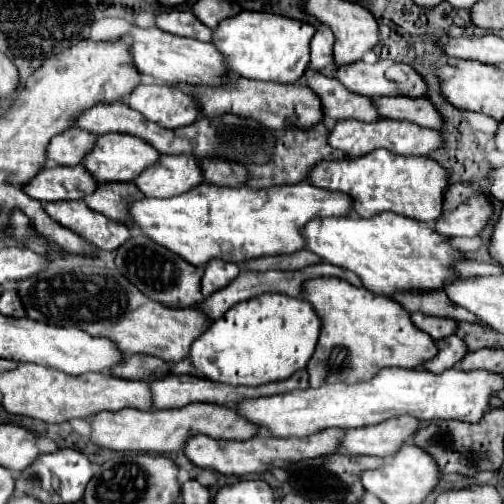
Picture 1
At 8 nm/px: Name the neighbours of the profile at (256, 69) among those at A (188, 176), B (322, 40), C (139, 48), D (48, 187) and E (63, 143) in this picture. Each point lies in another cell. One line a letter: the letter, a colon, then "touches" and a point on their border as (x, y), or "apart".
A: apart
B: touches (309, 45)
C: touches (222, 57)
D: apart
E: apart

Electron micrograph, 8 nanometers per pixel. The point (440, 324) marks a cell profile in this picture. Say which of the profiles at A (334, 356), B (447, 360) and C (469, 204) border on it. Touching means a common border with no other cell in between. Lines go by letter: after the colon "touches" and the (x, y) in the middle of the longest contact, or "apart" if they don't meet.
A: touches (420, 329)
B: touches (445, 337)
C: apart

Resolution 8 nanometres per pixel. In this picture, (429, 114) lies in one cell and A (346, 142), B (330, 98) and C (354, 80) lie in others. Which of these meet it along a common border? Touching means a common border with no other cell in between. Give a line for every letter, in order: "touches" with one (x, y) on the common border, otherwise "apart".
A: touches (411, 122)
B: touches (375, 108)
C: touches (398, 95)

